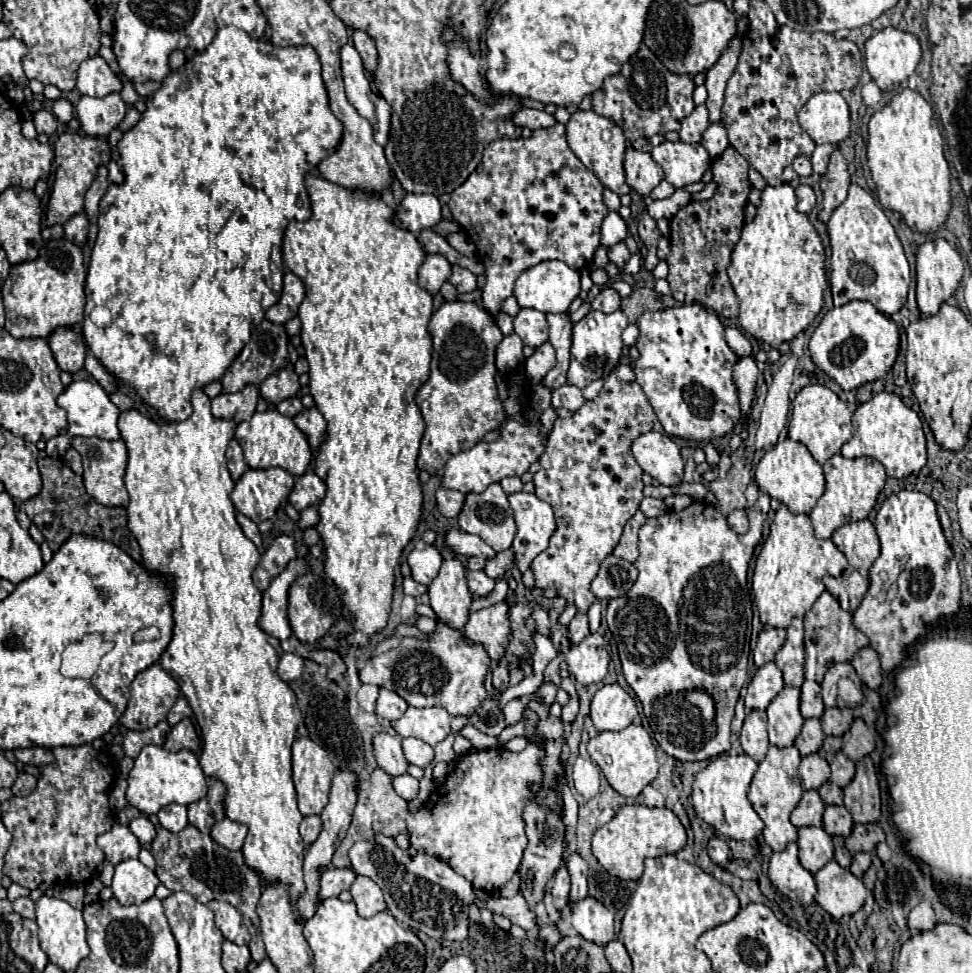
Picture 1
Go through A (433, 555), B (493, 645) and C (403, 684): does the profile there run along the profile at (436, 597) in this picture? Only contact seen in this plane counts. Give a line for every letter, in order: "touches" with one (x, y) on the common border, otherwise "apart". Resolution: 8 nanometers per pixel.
A: touches (437, 573)
B: touches (467, 621)
C: touches (449, 626)

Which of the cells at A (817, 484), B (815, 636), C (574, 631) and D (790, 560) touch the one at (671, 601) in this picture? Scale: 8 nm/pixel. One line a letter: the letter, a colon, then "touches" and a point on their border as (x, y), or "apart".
A: touches (768, 495)
B: apart
C: apart
D: touches (752, 597)

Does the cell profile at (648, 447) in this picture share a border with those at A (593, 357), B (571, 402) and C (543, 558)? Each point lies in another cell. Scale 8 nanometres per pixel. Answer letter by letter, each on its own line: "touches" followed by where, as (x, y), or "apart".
A: apart
B: apart
C: touches (632, 451)

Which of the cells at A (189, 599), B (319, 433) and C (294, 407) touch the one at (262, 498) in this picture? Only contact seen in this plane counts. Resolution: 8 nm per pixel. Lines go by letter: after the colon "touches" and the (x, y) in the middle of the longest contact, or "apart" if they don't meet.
A: touches (231, 498)
B: apart
C: apart

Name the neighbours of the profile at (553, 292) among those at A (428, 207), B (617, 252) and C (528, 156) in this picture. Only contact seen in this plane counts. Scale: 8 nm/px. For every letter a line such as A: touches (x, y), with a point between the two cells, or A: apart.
A: apart
B: apart
C: touches (539, 263)

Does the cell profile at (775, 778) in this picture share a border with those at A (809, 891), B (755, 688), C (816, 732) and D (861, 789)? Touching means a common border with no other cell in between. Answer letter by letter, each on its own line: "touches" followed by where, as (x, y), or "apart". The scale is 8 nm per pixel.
A: touches (786, 847)
B: apart
C: touches (798, 750)
D: apart

